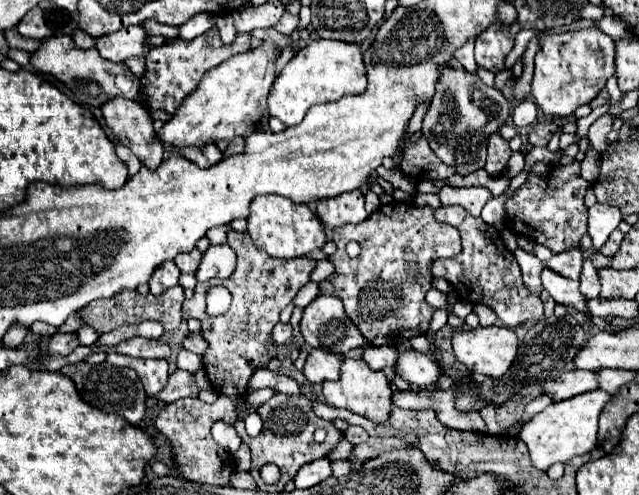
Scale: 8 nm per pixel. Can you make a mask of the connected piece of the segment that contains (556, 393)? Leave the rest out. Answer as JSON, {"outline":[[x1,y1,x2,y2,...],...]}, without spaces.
{"outline":[[576,369,576,371,562,373,556,379,548,379,540,387,542,387,544,395,552,397,552,401,564,401,564,399,570,399,570,397,576,397,580,393,588,393,588,391,596,389,598,381,596,381,594,371]]}

